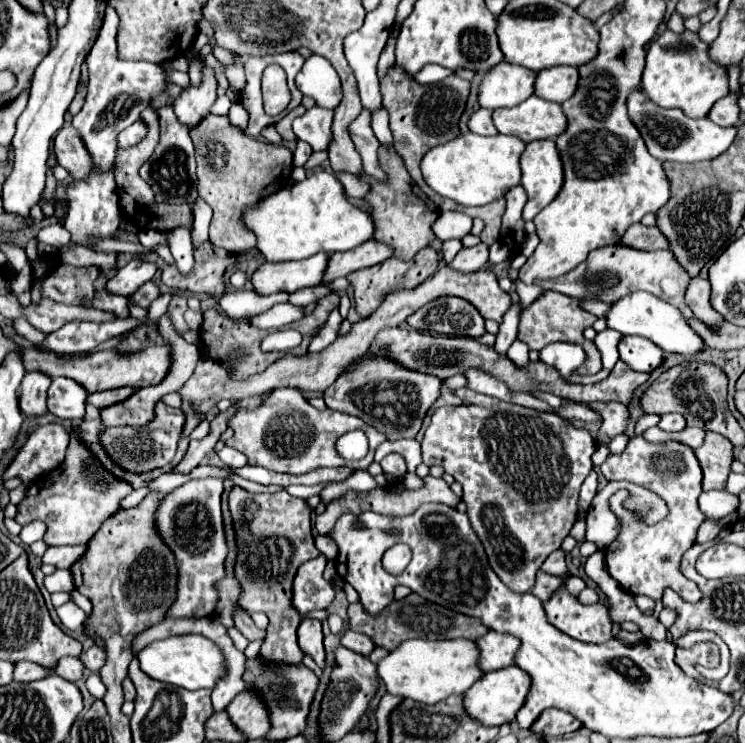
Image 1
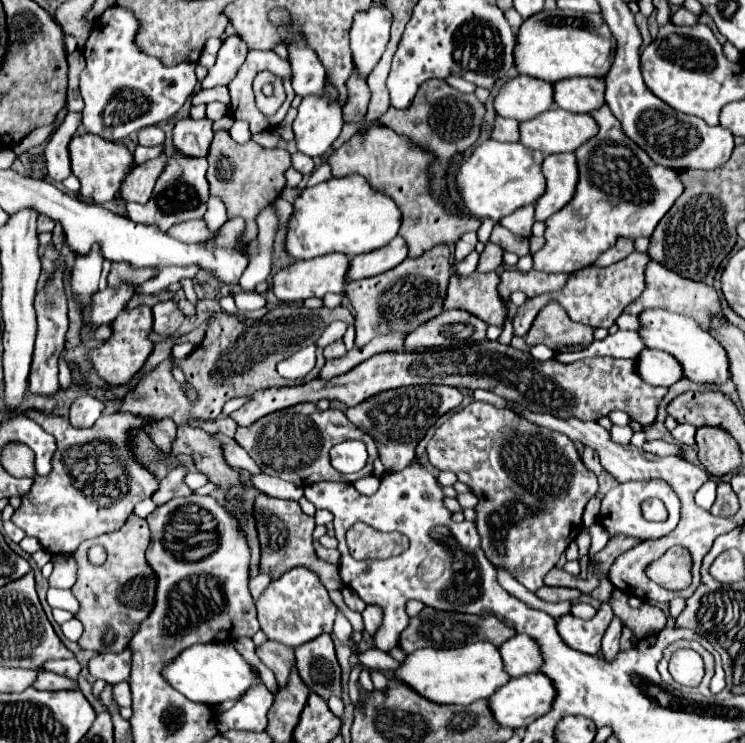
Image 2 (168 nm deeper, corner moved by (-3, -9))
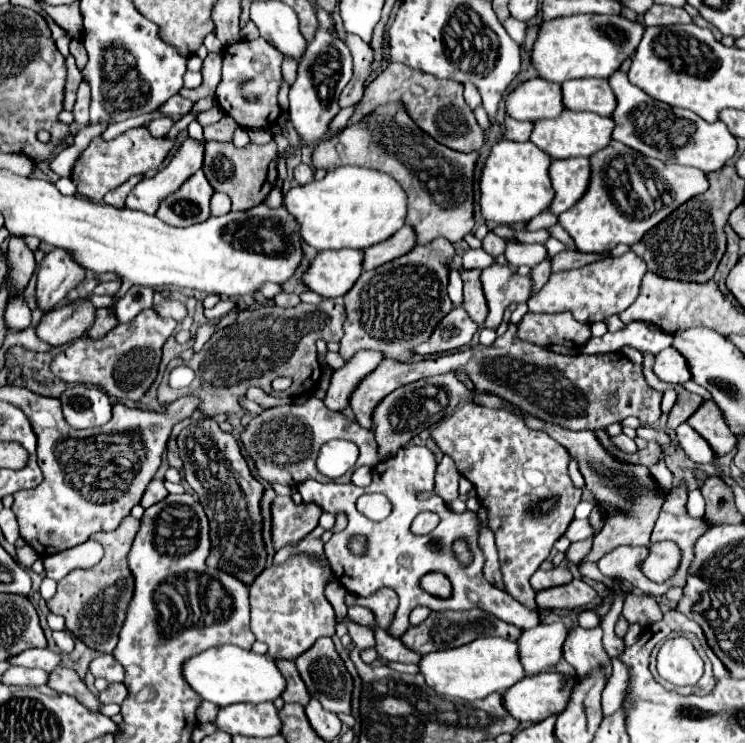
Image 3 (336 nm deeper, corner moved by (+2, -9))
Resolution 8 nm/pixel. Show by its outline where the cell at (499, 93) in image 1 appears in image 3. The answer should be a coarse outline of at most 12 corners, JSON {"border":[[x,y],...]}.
{"border":[[534,78],[506,100],[516,120],[564,112],[560,84]]}

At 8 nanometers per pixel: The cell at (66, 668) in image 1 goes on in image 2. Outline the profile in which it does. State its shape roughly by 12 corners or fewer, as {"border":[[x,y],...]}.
{"border":[[75,658],[49,660],[43,668],[77,680],[81,664]]}

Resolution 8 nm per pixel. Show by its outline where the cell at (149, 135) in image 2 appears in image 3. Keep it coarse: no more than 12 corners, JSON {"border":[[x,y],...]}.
{"border":[[168,116],[150,122],[152,136],[166,136],[174,124]]}

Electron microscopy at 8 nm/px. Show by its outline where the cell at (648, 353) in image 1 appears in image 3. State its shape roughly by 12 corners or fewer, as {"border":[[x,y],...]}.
{"border":[[672,346],[656,354],[654,372],[668,384],[692,378],[686,358]]}

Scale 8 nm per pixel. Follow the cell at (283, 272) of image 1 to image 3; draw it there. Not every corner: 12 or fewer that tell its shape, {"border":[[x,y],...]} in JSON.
{"border":[[324,250],[304,282],[344,296],[362,274],[362,250]]}

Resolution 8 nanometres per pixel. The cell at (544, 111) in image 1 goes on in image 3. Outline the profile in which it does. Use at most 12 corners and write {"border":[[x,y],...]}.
{"border":[[564,110],[534,122],[530,142],[552,158],[590,158],[614,120]]}

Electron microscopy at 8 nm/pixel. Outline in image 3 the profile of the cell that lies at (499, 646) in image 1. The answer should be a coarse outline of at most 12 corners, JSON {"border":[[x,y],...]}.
{"border":[[564,622],[538,624],[518,638],[526,674],[554,668],[568,636]]}

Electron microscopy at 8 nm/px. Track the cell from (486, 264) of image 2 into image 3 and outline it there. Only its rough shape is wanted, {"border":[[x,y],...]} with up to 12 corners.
{"border":[[494,232],[482,240],[482,248],[498,258],[506,248],[506,240]]}

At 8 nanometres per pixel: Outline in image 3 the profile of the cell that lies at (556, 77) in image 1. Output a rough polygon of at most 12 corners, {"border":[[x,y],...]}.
{"border":[[602,78],[562,84],[576,112],[612,116],[616,96]]}

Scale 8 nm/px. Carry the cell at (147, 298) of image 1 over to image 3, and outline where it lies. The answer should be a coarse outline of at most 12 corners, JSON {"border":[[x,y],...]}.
{"border":[[152,308],[102,340],[64,346],[50,372],[138,402],[176,320]]}

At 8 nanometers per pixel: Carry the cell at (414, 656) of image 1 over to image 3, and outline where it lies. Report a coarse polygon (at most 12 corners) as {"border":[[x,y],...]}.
{"border":[[486,636],[418,666],[438,694],[468,702],[526,676],[518,644]]}

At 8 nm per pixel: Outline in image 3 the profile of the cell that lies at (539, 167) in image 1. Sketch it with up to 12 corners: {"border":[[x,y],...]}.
{"border":[[552,160],[556,192],[550,212],[558,216],[584,196],[590,160]]}

